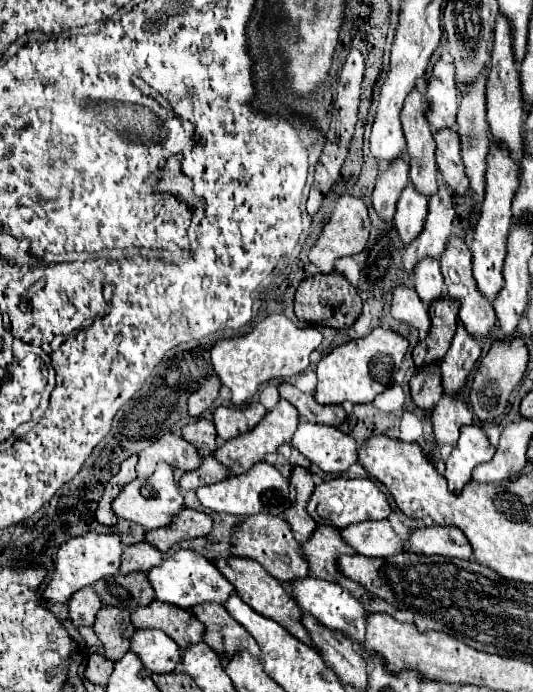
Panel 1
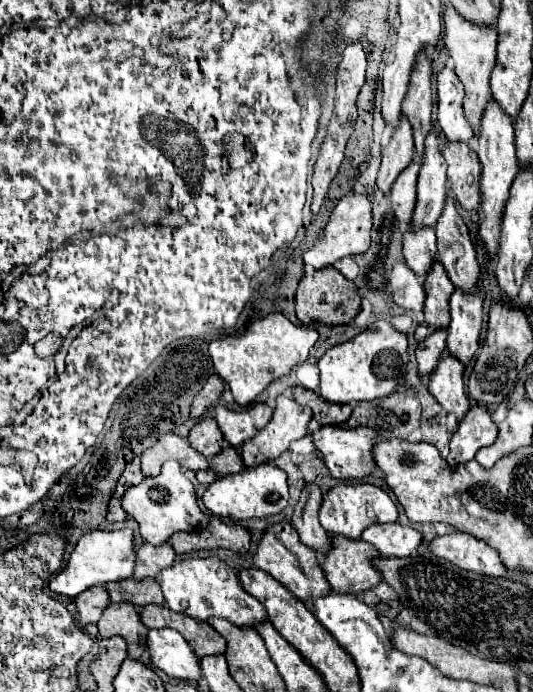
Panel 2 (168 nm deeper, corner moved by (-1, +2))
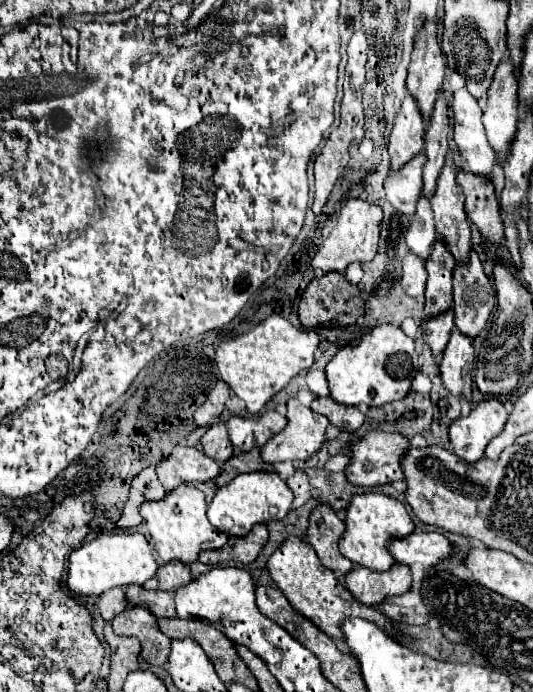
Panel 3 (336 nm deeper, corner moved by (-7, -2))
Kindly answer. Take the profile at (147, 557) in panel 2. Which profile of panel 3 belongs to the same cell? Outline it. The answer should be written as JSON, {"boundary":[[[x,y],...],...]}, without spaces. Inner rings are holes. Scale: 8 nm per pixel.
{"boundary":[[[167,562],[167,564],[163,564],[157,570],[157,574],[151,580],[147,580],[143,584],[143,588],[147,588],[147,590],[167,590],[167,592],[175,592],[175,588],[185,586],[191,580],[193,580],[193,576],[191,576],[191,572],[189,572],[187,566],[183,566],[179,562]]]}

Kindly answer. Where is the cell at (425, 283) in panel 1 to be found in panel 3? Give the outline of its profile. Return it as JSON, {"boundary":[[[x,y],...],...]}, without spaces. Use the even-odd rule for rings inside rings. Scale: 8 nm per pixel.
{"boundary":[[[425,196],[419,198],[417,212],[411,216],[411,226],[405,238],[407,238],[407,246],[411,252],[415,252],[423,260],[429,258],[431,248],[437,240],[437,232],[435,232],[435,222],[431,216],[431,204]]]}

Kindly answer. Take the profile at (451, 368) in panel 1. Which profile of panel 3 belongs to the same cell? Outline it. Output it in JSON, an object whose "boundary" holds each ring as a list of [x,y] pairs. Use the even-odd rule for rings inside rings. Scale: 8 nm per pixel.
{"boundary":[[[471,252],[467,264],[453,270],[453,310],[455,326],[475,338],[487,324],[495,306],[495,290],[483,272],[477,252]]]}

